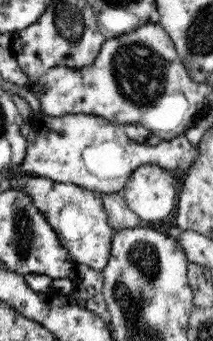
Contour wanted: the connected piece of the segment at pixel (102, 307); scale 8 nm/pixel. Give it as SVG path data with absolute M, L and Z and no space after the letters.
M76 264L69 279L73 283L72 294L78 305L100 316L106 324L110 324L111 314L102 295L102 274L84 264Z

